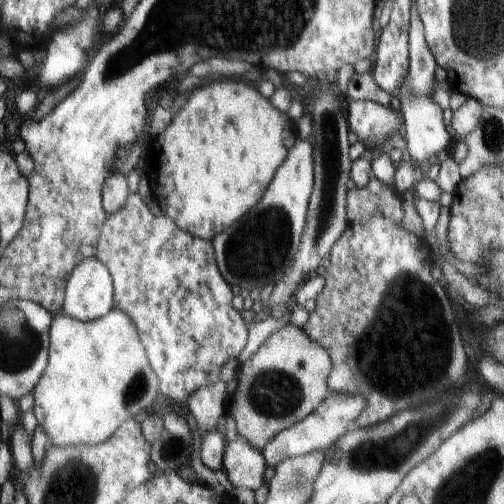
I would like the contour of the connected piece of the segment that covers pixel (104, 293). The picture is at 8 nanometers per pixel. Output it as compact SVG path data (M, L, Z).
M96 257L82 260L66 282L63 313L88 322L108 315L114 307L114 281L107 266Z

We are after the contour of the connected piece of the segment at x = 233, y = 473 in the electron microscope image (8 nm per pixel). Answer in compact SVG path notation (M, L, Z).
M237 438L225 442L223 469L228 480L238 488L256 491L267 481L269 469L266 467L263 450L256 450L248 440Z

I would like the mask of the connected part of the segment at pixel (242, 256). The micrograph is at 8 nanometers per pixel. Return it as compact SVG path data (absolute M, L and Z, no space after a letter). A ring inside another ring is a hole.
M297 139L276 170L276 176L262 199L249 213L214 236L211 244L216 266L226 283L236 282L251 291L260 291L270 283L280 282L292 267L305 228L314 183L312 154L310 141Z

